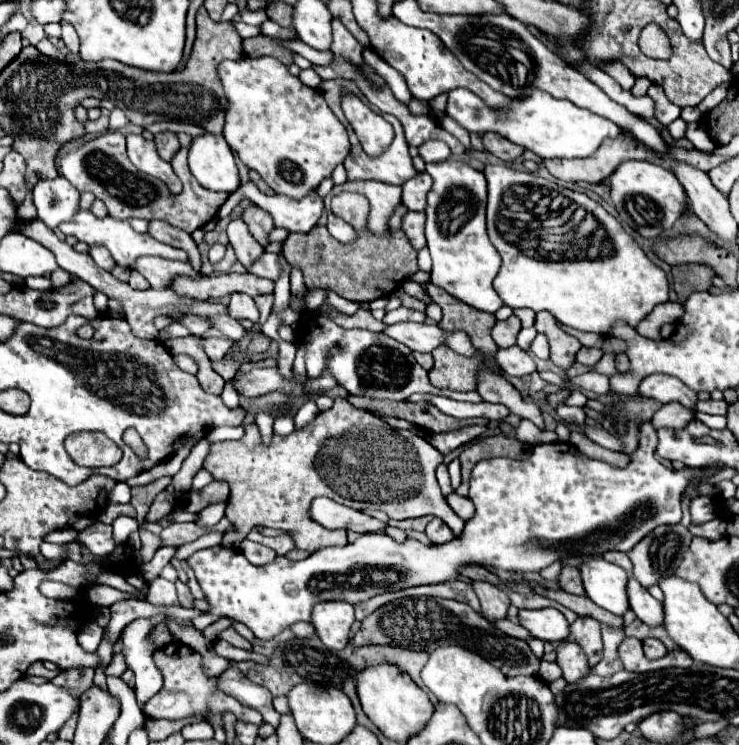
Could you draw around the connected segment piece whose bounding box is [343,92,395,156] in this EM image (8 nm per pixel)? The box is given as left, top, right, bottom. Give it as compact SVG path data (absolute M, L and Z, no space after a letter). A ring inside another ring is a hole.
M343 92L343 112L347 114L357 138L361 140L363 150L369 156L381 156L395 136L393 126L351 92Z

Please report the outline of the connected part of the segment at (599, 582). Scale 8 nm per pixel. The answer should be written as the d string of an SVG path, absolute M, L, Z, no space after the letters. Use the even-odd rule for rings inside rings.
M597 556L579 566L579 570L585 592L597 606L617 616L623 616L631 608L627 600L629 574L623 568L609 564L601 556Z

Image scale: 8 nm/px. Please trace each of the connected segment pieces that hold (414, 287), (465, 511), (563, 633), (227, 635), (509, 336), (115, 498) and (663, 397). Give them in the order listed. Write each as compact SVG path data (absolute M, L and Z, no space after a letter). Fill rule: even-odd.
M406 280L402 283L401 288L409 295L421 300L426 305L430 302L430 298L426 295L424 288L416 282Z
M453 492L453 494L447 496L445 500L447 500L447 504L451 506L451 510L453 510L461 520L469 520L469 518L473 516L473 512L475 512L473 502L471 502L469 498L465 498L465 496L459 496L459 494Z
M557 608L541 610L519 610L521 626L527 628L535 638L545 642L561 642L569 638L569 624Z
M227 628L225 632L221 632L221 640L227 640L231 646L237 646L237 648L243 648L243 650L253 650L251 642L247 642L243 636L239 636L235 628Z
M513 314L507 320L497 322L491 330L491 336L493 336L493 340L497 342L499 348L509 348L509 346L515 344L519 330L521 330L521 320Z
M117 482L115 490L111 492L111 504L125 504L131 498L131 486L125 482Z
M651 374L651 376L641 380L637 394L647 396L647 398L655 398L661 404L679 402L685 408L695 412L697 394L691 388L683 386L679 378L671 378L671 376L665 376L665 374Z

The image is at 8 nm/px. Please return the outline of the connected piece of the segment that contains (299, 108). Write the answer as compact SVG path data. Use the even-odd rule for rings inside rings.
M273 56L223 60L219 64L219 78L231 102L223 136L239 160L259 172L277 194L295 200L307 196L347 158L351 148L347 130L327 106L323 94L307 88Z

